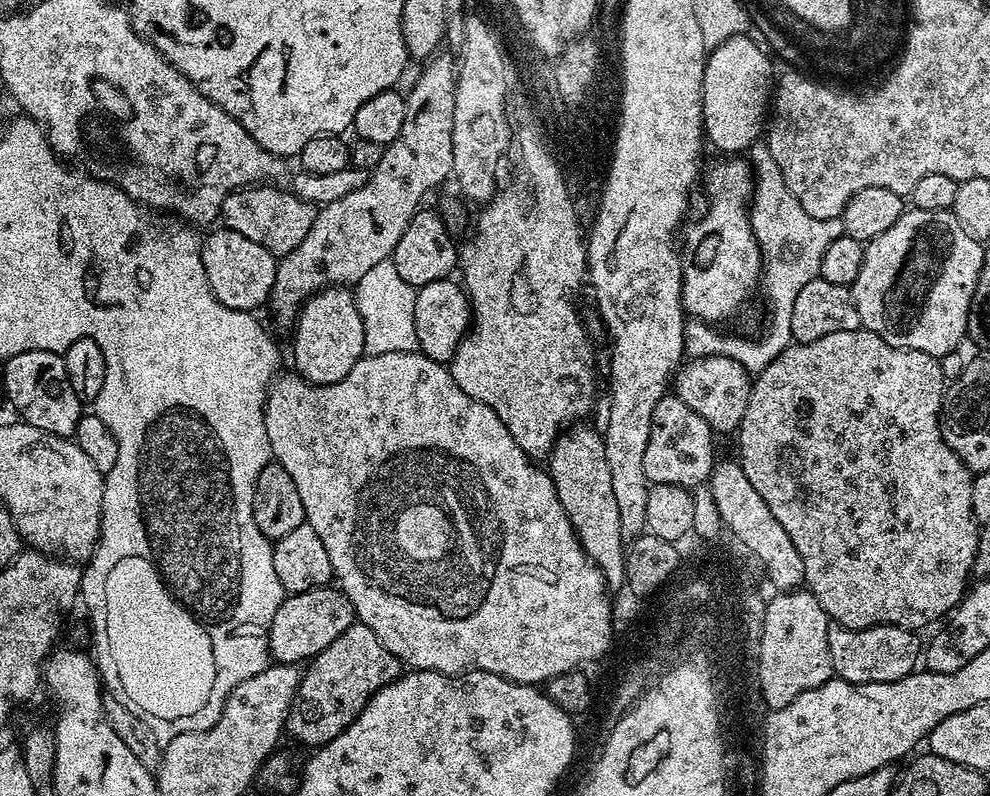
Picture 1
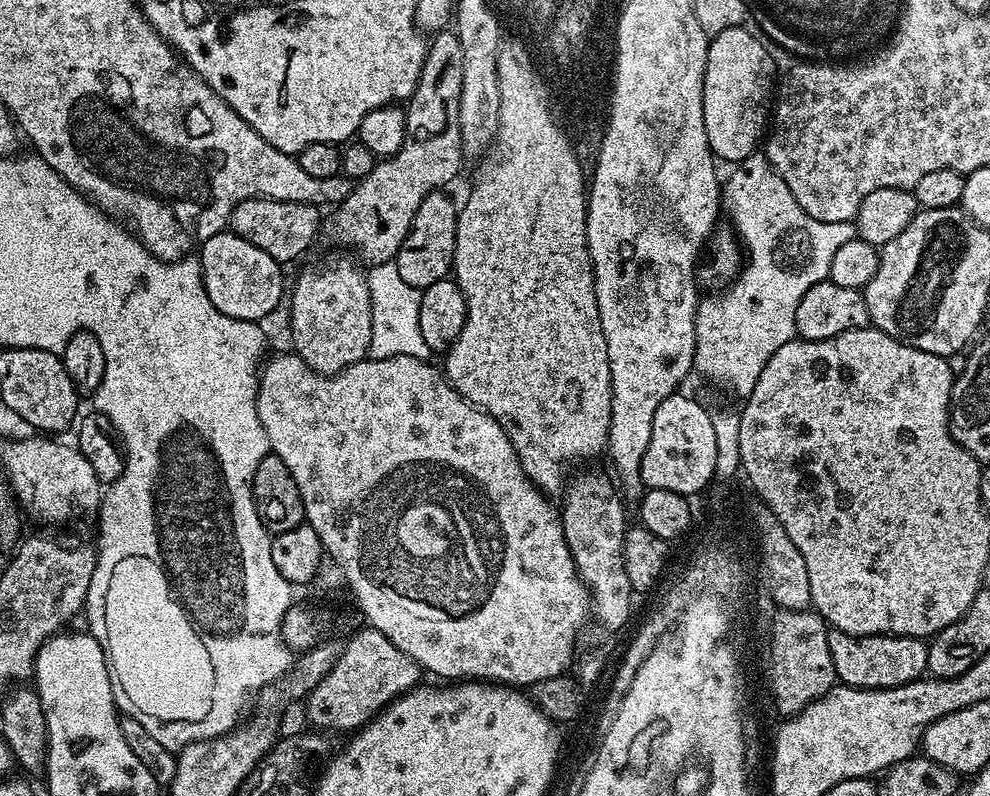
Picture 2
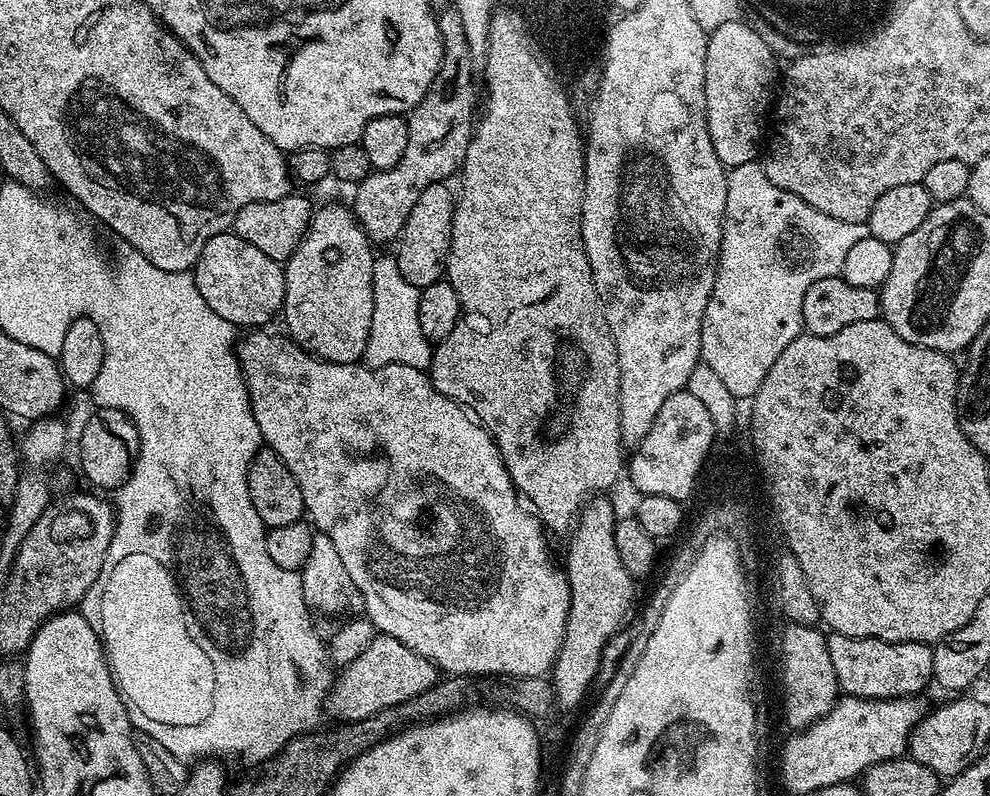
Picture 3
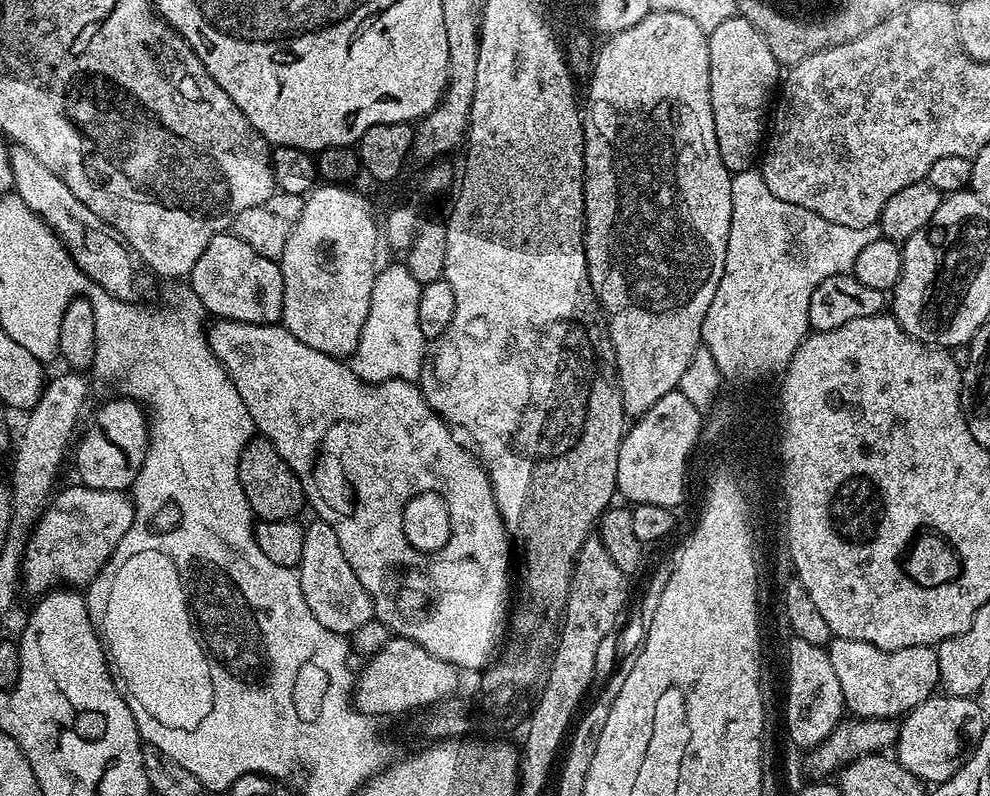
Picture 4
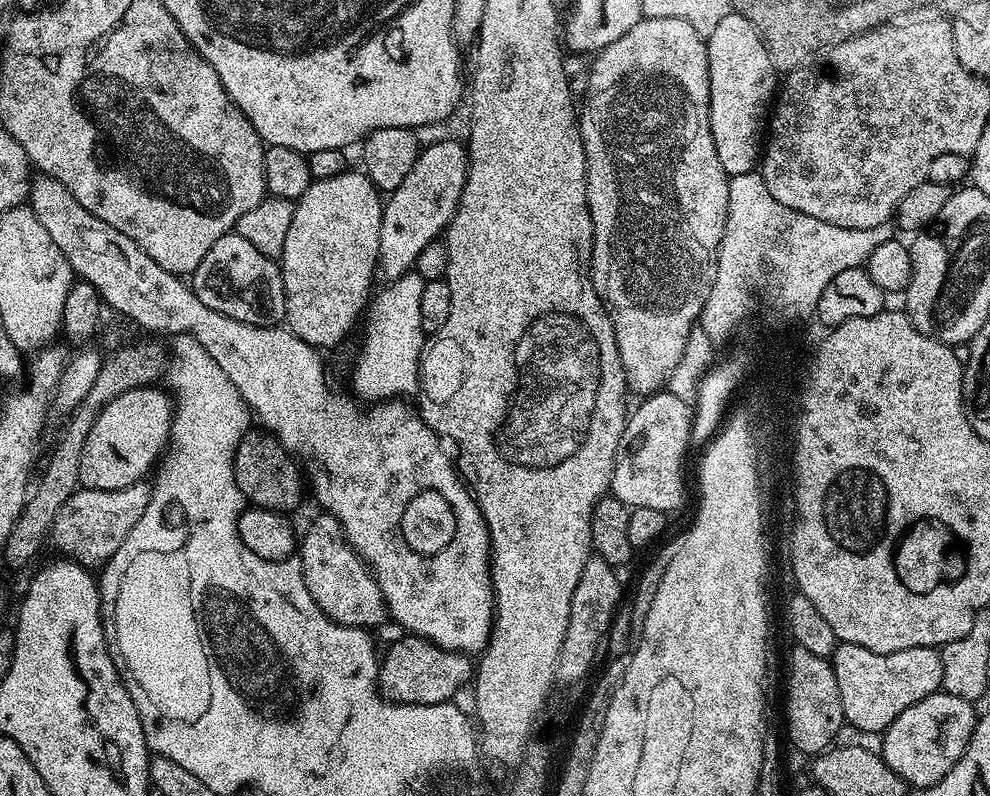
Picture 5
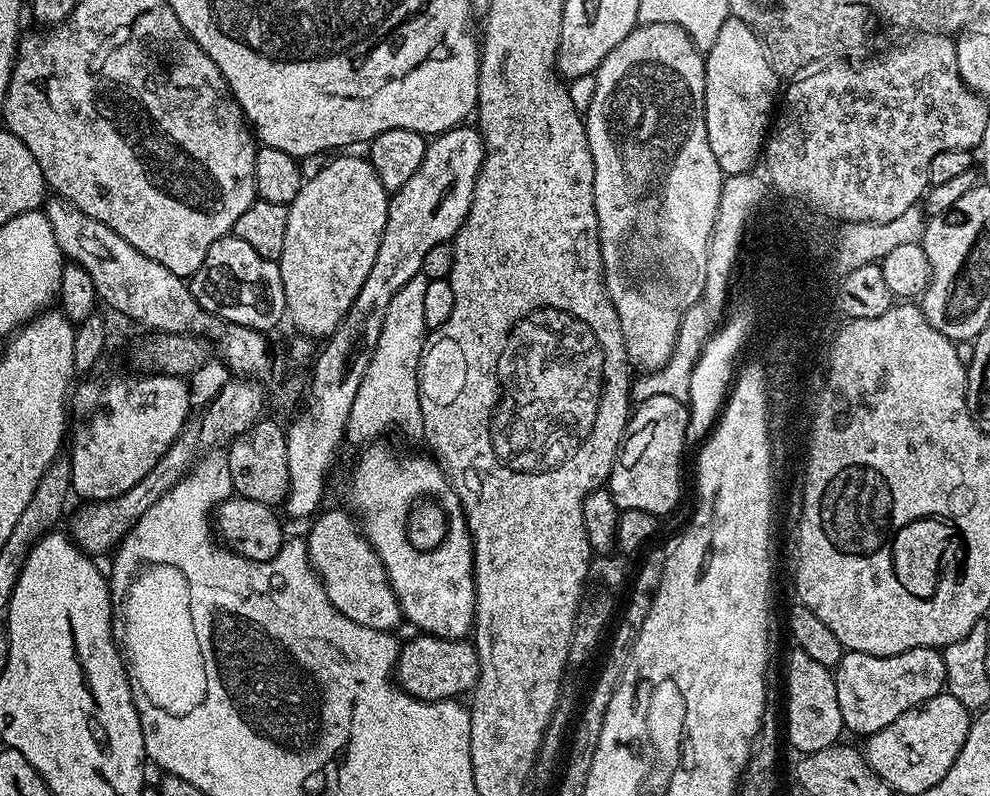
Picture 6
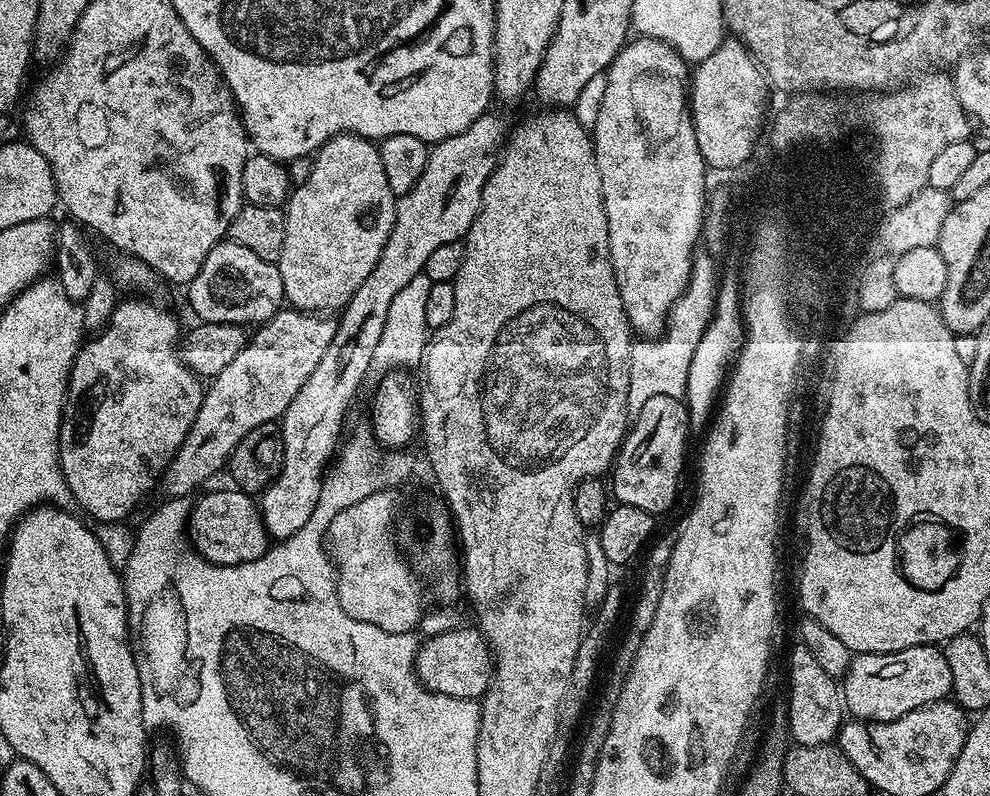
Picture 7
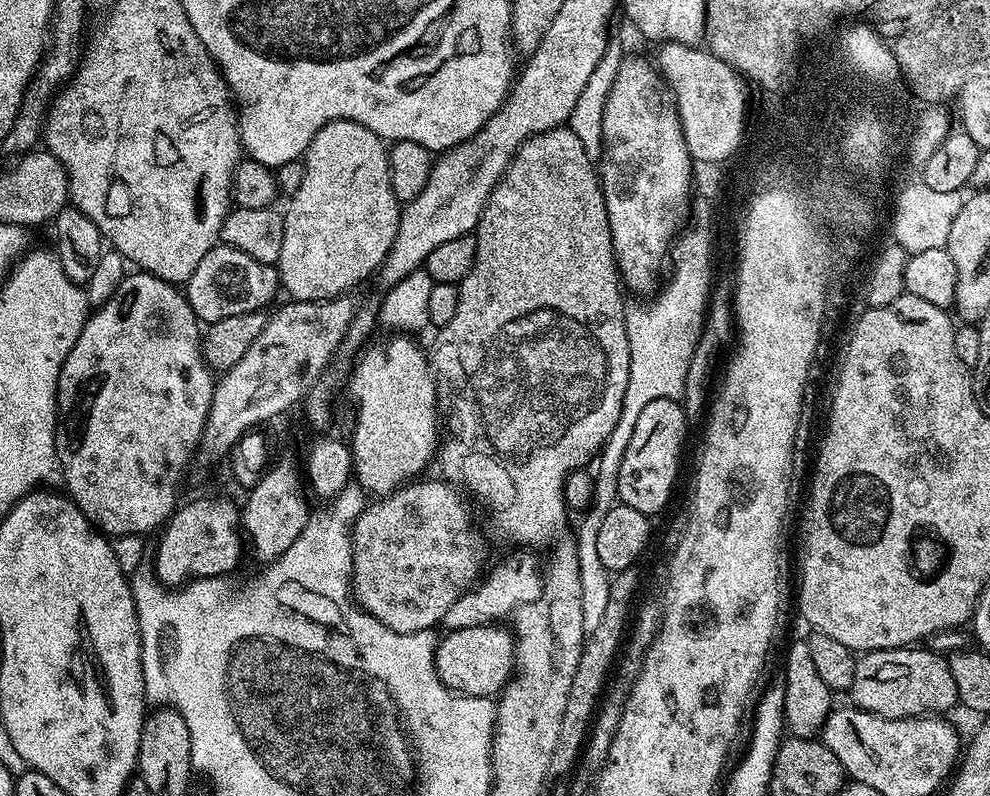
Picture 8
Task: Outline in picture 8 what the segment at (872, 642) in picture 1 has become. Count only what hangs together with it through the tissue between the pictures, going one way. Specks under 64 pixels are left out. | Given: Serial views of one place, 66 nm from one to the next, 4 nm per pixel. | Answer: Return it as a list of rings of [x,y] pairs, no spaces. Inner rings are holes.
[[[909,646],[906,648],[891,648],[890,650],[882,650],[881,652],[865,652],[856,661],[856,669],[854,670],[854,682],[850,689],[851,703],[855,707],[862,709],[864,712],[873,712],[887,720],[906,720],[910,716],[927,716],[929,714],[948,714],[952,707],[957,707],[956,687],[954,686],[954,674],[950,674],[950,666],[947,659],[941,653],[933,652],[924,646]]]

